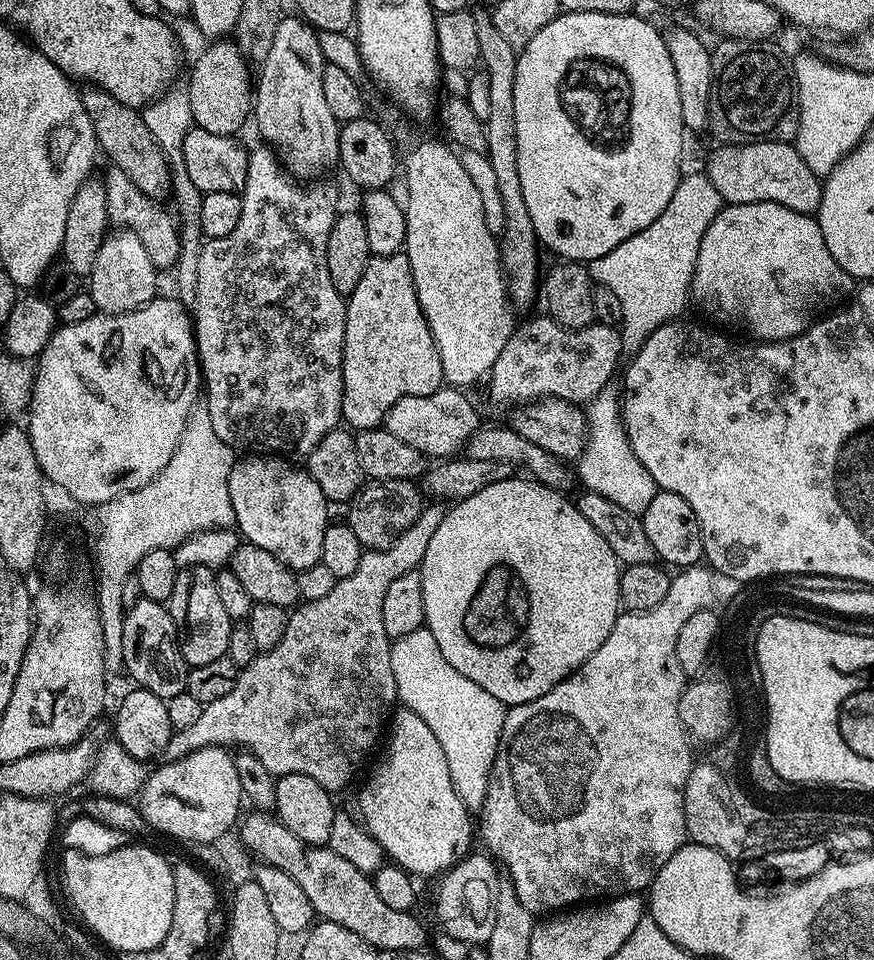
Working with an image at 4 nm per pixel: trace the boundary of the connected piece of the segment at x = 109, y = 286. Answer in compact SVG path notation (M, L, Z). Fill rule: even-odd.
M116 230L104 237L98 250L98 258L94 258L94 270L91 276L87 277L86 288L91 292L101 313L122 314L138 310L143 304L157 299L156 276L158 270L154 262L150 262L142 242L138 242L138 234Z

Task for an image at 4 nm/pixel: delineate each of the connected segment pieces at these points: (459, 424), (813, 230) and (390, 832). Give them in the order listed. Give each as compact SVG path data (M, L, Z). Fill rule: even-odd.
M445 386L434 394L407 396L390 406L384 416L383 427L394 434L394 438L414 446L414 450L421 452L425 458L455 457L459 453L456 451L459 448L461 451L467 445L470 437L482 424L475 406L468 401L468 394L467 391Z
M750 202L721 207L710 226L706 226L702 246L698 246L690 300L706 315L724 324L741 324L752 335L749 337L767 342L789 340L802 334L817 313L847 301L853 292L854 277L834 262L834 254L830 254L826 238L822 238L815 215L790 210L778 202Z
M400 706L391 713L390 727L386 732L388 745L376 764L376 769L368 776L368 781L360 788L356 804L360 807L359 823L374 837L385 857L413 877L436 876L459 864L469 855L474 832L474 816L455 793L450 778L450 769L442 745L434 736L426 722L414 710Z

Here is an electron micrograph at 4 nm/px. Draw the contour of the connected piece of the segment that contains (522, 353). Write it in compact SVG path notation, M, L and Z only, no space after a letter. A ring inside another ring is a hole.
M541 314L525 324L515 325L514 334L508 339L506 346L502 346L502 354L498 354L491 372L486 377L488 396L496 404L502 403L503 400L531 402L552 396L555 400L566 400L570 404L584 406L611 385L608 383L611 382L612 374L620 362L620 352L622 353L622 345L619 327L593 322L585 328L564 328L554 322L551 316Z

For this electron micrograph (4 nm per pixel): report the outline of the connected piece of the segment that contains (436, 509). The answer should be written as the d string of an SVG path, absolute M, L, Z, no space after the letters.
M429 503L418 522L414 522L414 526L410 526L402 538L398 538L389 548L365 551L358 570L337 580L330 594L301 603L289 615L282 642L241 667L236 688L230 690L226 698L218 698L218 702L204 705L194 726L175 729L163 759L177 760L203 748L237 748L258 754L258 759L274 777L306 774L333 794L339 793L339 788L346 787L355 778L356 771L363 766L364 759L371 754L376 739L379 736L381 739L386 717L398 700L394 669L390 667L392 641L382 626L382 598L386 598L386 586L402 578L402 574L419 569L434 538L434 530L442 526L445 511L443 503Z

